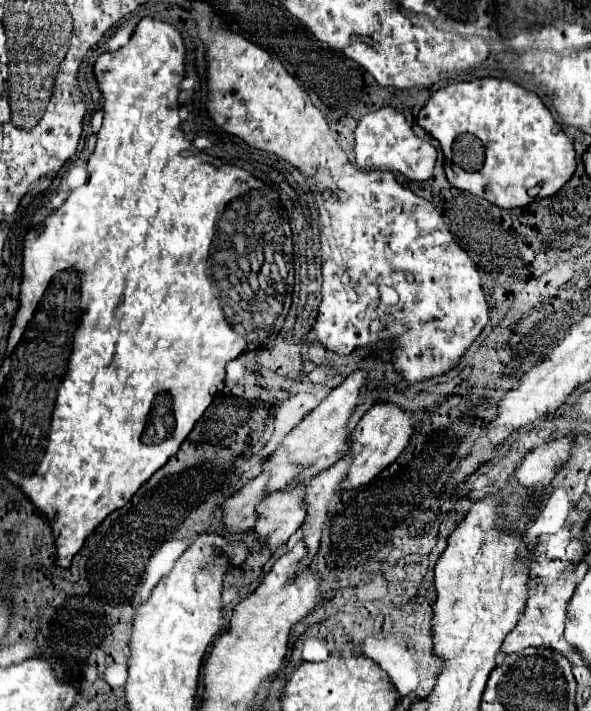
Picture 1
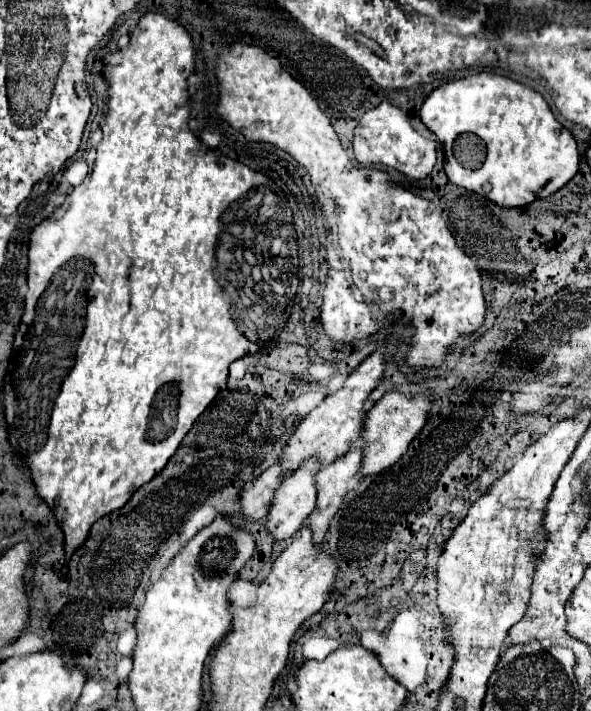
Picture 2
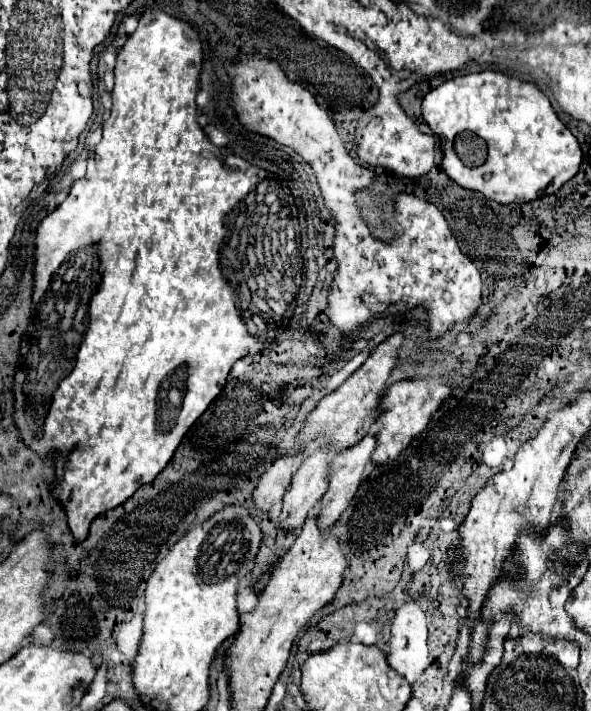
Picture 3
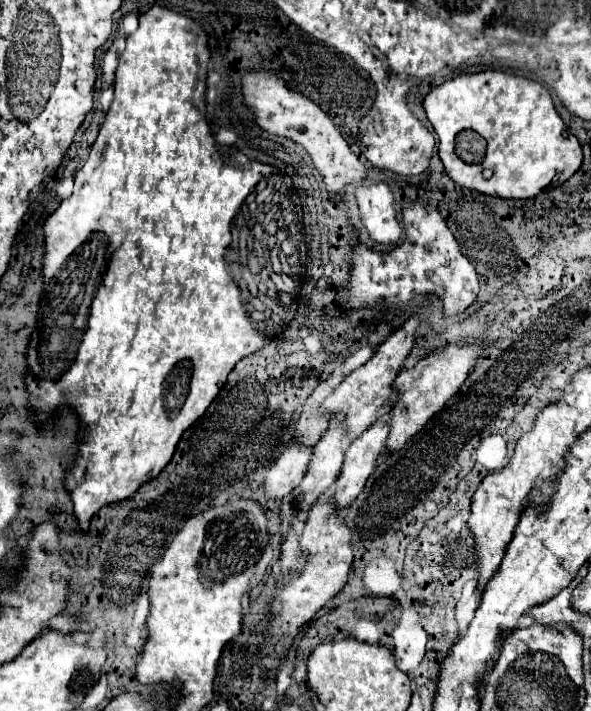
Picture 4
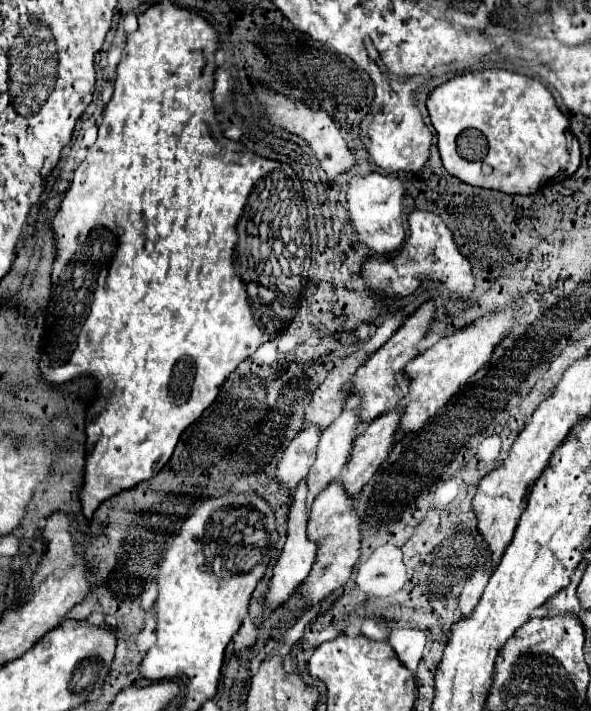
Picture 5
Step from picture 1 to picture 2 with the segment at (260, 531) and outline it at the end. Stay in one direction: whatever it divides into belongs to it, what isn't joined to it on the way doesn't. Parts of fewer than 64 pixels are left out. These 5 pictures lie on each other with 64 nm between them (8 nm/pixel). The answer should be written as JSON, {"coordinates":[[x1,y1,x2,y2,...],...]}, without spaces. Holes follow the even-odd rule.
{"coordinates":[[310,458,296,472,286,476,276,490,276,502,266,514,264,528,274,540,288,540,302,528,302,522,316,506,316,484,314,476,320,464]]}

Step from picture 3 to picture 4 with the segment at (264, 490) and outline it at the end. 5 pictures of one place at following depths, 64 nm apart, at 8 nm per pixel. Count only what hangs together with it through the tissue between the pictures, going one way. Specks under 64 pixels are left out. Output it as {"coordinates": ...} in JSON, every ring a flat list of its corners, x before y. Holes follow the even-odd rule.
{"coordinates":[[300,442,288,446,282,452,282,456,274,462,274,466,268,470,268,474,264,478,266,498,282,500,284,496,292,494,292,490,304,478,310,456,312,456,312,450,302,446]]}

